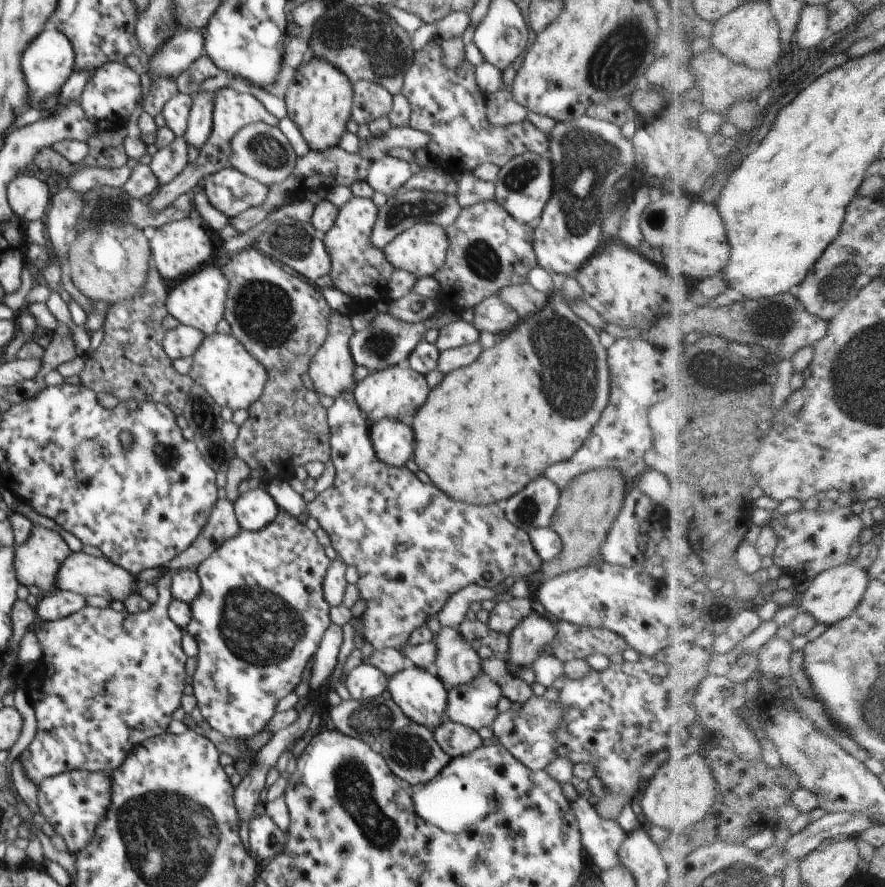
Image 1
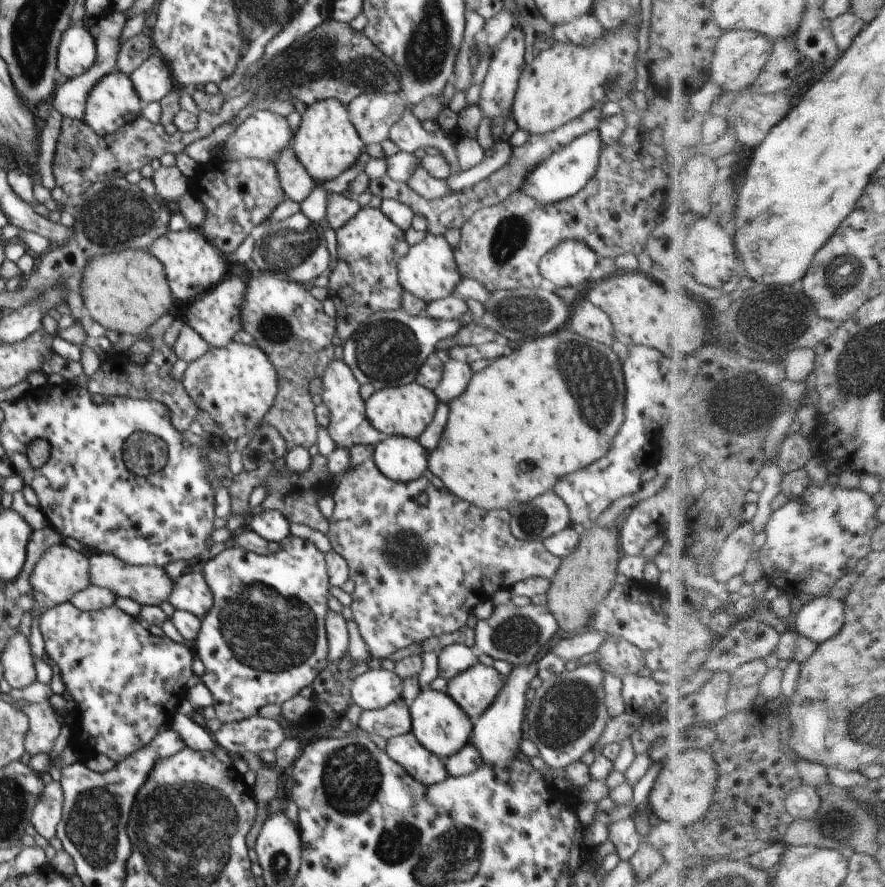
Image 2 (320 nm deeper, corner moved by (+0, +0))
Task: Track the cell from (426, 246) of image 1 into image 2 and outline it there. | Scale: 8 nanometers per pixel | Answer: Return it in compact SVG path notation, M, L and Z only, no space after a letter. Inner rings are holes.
M430 234L406 252L406 256L398 262L398 280L403 290L422 298L427 304L453 295L461 276L454 260L453 249L448 245L444 236Z

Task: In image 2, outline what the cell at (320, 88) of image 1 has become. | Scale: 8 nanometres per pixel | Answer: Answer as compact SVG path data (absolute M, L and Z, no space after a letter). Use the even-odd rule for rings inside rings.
M336 98L314 101L301 118L300 127L293 137L292 148L298 161L314 180L322 180L322 183L334 180L353 167L366 148L350 120L347 106Z

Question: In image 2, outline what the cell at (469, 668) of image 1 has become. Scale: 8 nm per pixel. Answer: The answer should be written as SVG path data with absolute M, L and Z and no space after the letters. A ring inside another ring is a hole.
M478 662L448 681L446 693L474 721L494 703L494 698L502 690L502 686L503 675Z

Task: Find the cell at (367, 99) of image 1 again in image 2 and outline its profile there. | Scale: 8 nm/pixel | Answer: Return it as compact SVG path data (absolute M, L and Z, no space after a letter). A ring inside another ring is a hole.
M364 92L347 105L350 120L365 146L389 139L390 128L408 103L400 93Z

